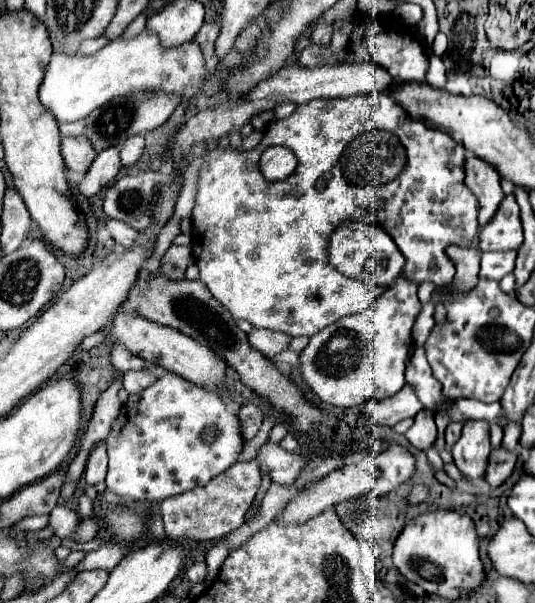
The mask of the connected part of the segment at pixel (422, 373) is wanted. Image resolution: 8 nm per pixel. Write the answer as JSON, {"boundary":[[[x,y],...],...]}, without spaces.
{"boundary":[[[416,348],[416,350],[412,352],[412,356],[408,358],[406,382],[416,388],[416,394],[418,394],[418,398],[420,398],[420,402],[422,402],[428,410],[436,410],[436,406],[438,406],[438,408],[448,408],[448,406],[454,404],[450,398],[444,398],[442,386],[440,386],[438,380],[432,376],[430,366],[428,366],[426,356],[424,356],[424,348]]]}

